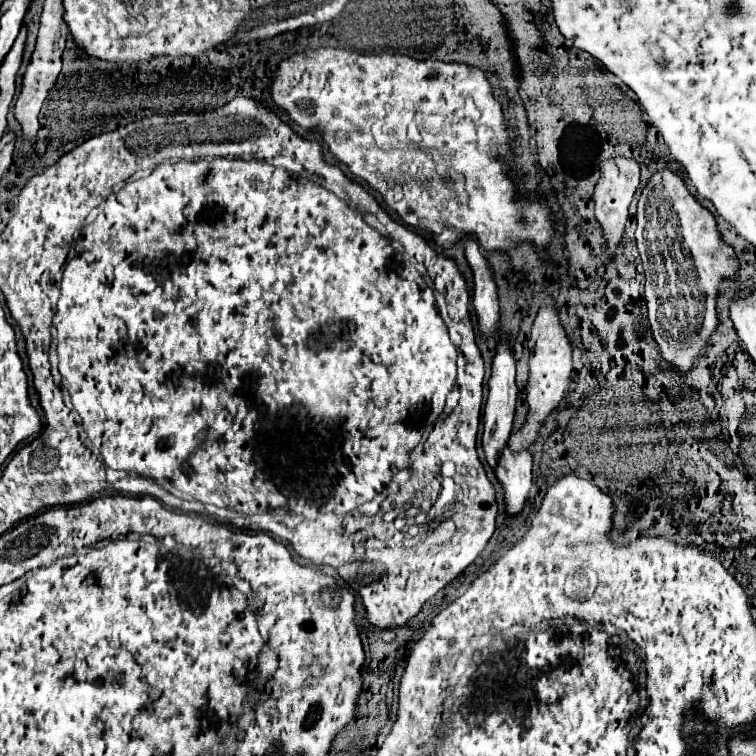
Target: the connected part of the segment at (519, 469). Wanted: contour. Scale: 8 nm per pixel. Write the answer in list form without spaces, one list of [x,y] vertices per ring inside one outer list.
[[[505,448],[499,458],[495,474],[499,484],[503,486],[507,518],[517,518],[525,508],[533,484],[531,464],[533,464],[531,454],[511,454],[509,448]]]

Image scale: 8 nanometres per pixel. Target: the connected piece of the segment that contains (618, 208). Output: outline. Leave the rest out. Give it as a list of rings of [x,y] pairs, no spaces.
[[[611,156],[607,160],[601,160],[599,162],[599,168],[601,168],[601,178],[595,186],[595,194],[593,194],[593,200],[595,200],[595,216],[597,220],[601,222],[603,226],[603,234],[605,234],[605,248],[609,250],[609,256],[615,252],[621,236],[623,236],[623,230],[625,230],[625,222],[629,220],[629,204],[639,188],[639,164],[637,160],[633,158],[625,158],[625,156]]]

